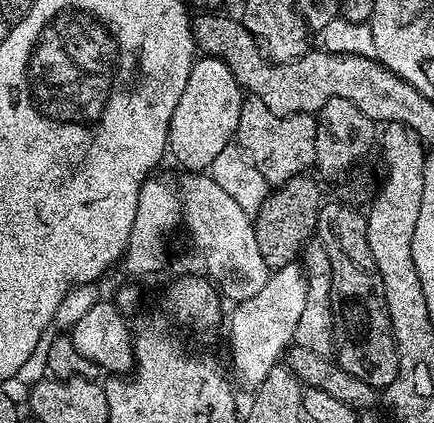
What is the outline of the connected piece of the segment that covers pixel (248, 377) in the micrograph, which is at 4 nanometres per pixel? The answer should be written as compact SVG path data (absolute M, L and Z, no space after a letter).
M300 262L274 270L252 299L238 302L229 321L231 361L239 380L257 387L269 371L280 362L293 342L295 326L305 309L308 297L307 278Z

